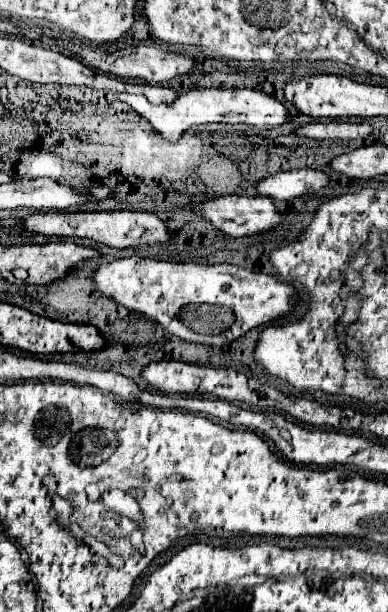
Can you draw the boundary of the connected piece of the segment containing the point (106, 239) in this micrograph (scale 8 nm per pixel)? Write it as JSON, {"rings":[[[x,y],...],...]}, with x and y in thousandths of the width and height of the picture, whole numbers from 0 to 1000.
{"rings":[[[98,345],[57,358],[57,368],[67,377],[108,381],[124,387],[216,387],[242,397],[268,397],[304,407],[340,404],[340,400],[423,397],[438,387],[428,368],[402,351],[361,348],[361,345],[196,345],[196,348]]]}

